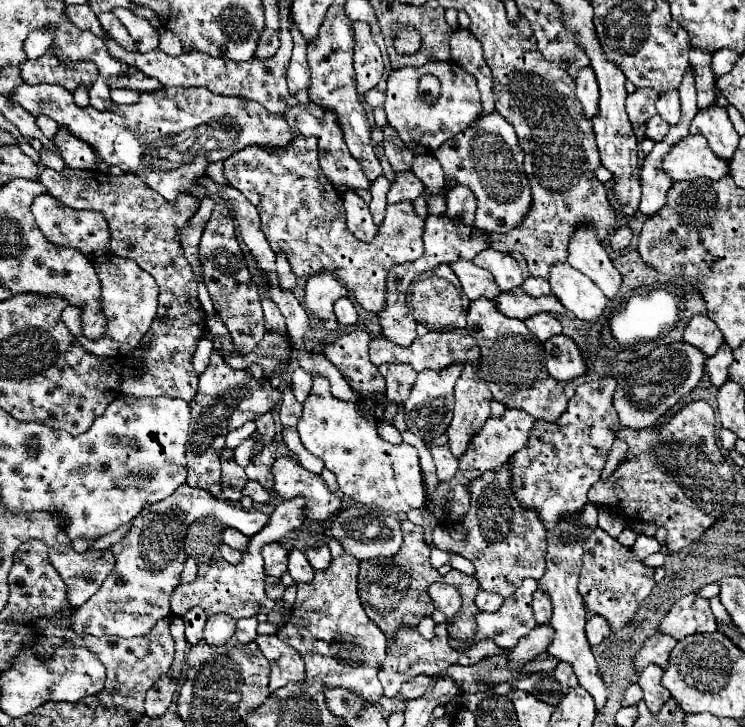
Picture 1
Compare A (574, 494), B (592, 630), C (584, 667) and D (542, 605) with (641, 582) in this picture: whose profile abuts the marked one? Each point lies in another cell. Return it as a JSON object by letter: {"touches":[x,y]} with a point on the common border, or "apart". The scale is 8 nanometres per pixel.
{"A":"apart","B":{"touches":[605,620]},"C":{"touches":[580,570]},"D":"apart"}

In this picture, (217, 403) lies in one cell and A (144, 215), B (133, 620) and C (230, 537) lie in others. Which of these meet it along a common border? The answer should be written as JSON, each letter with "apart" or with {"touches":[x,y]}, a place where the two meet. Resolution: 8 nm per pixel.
{"A":{"touches":[196,390]},"B":{"touches":[203,490]},"C":"apart"}

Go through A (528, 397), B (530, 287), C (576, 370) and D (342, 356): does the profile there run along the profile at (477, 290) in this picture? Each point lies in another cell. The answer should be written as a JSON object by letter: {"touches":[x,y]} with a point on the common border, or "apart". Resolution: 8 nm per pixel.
{"A":{"touches":[482,297]},"B":"apart","C":"apart","D":"apart"}

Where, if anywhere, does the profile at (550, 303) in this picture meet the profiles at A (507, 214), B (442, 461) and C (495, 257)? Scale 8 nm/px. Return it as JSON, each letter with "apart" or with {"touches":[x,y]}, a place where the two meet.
{"A":"apart","B":"apart","C":{"touches":[511,289]}}

